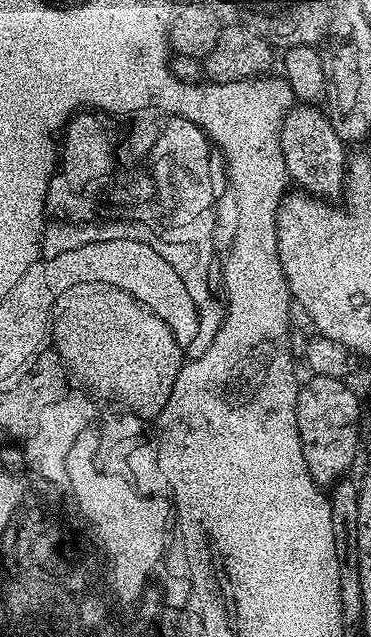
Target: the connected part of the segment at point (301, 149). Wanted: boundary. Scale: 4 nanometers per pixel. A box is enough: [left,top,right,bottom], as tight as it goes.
[280,101,348,201]

